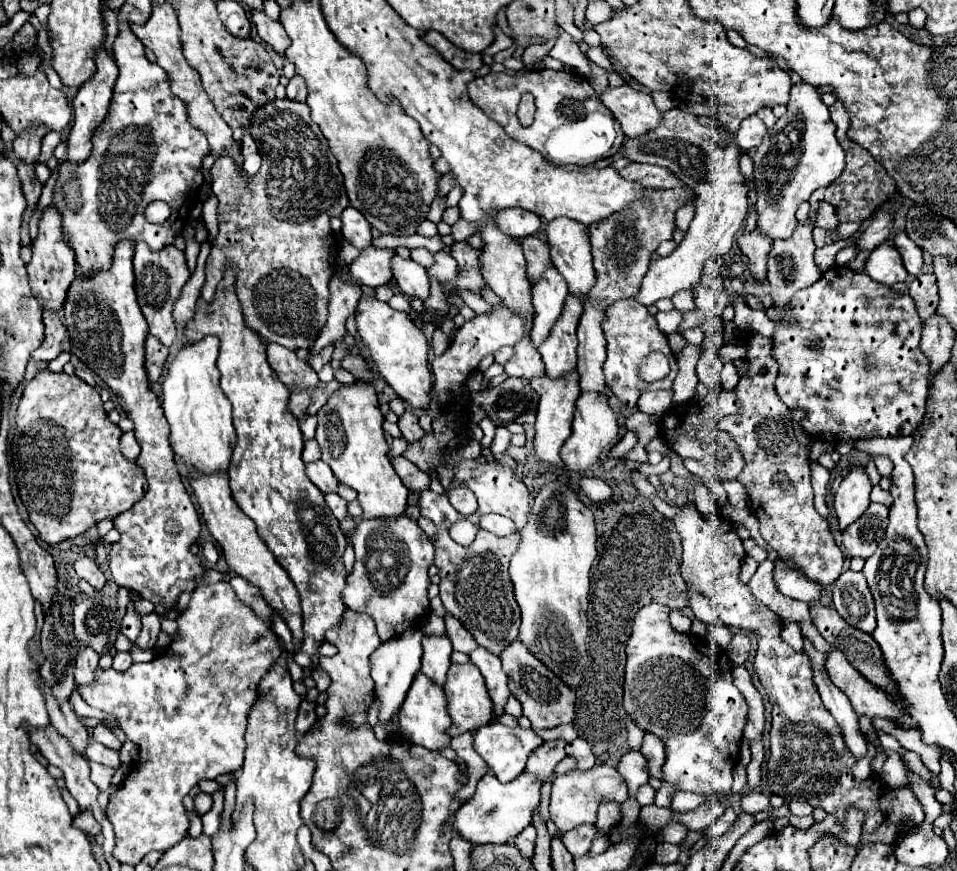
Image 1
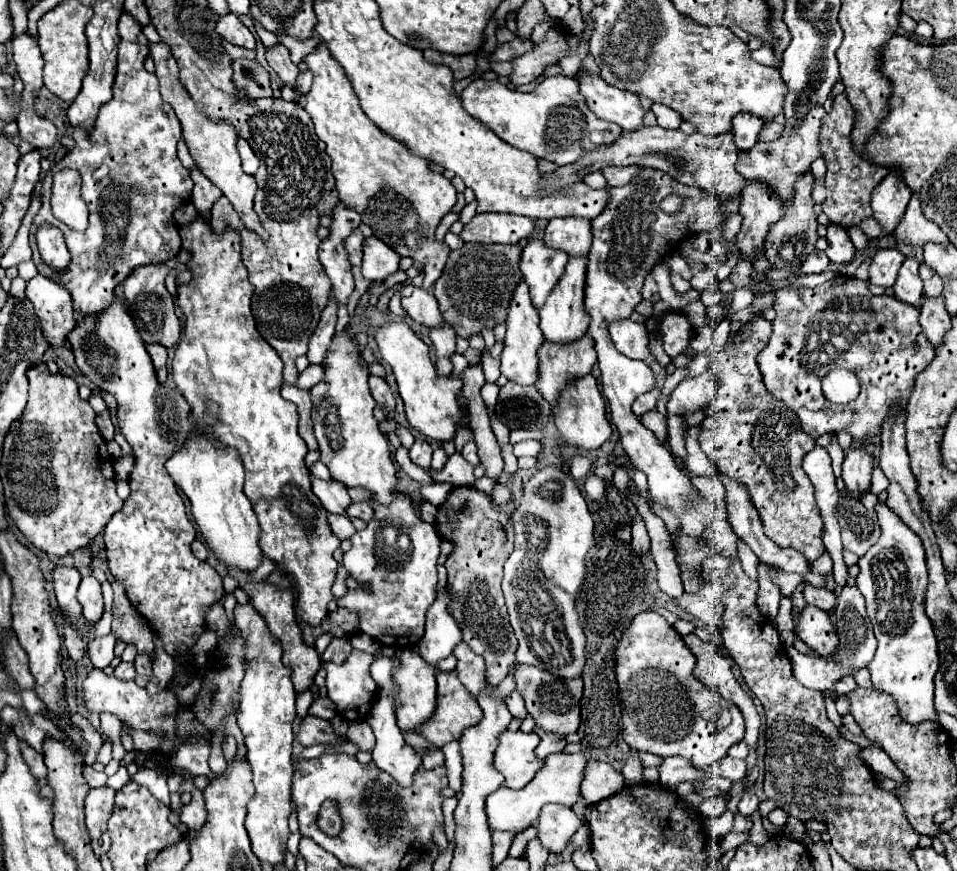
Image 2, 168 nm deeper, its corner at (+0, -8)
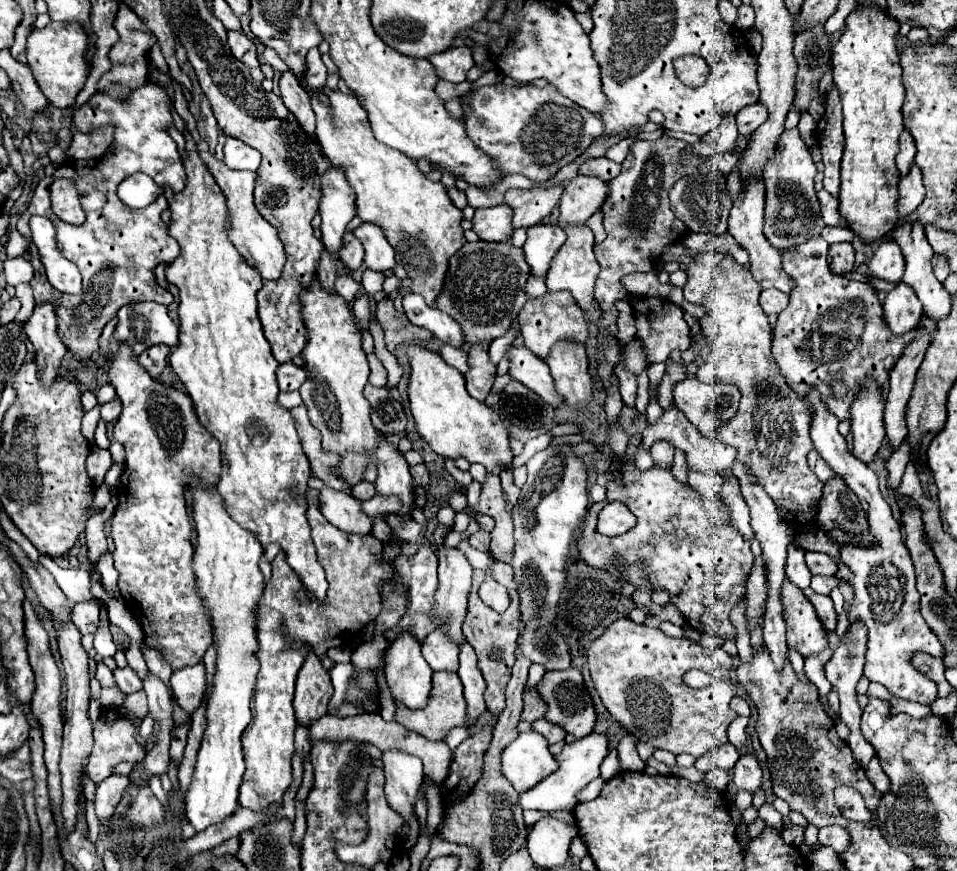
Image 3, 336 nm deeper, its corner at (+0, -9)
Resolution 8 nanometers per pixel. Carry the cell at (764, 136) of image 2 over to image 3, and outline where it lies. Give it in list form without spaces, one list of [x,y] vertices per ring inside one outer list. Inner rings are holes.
[[[798,128],[784,130],[778,138],[774,156],[764,166],[764,186],[766,186],[766,210],[764,210],[764,232],[770,244],[784,244],[780,248],[792,248],[806,242],[812,236],[818,236],[824,230],[820,216],[820,202],[814,190],[816,166],[800,138]],[[776,164],[776,166],[774,166]]]

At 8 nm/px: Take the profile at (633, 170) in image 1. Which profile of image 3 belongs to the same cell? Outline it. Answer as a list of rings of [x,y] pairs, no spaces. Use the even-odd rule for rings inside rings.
[[[590,158],[586,162],[580,164],[578,168],[578,174],[584,174],[584,176],[598,176],[602,180],[612,180],[620,174],[620,164],[608,160],[608,158]]]

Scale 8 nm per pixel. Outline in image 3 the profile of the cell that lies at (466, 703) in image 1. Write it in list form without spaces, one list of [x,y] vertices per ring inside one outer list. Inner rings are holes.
[[[434,672],[432,692],[430,692],[430,700],[428,700],[426,708],[410,710],[404,704],[396,702],[394,720],[398,724],[402,724],[406,730],[412,730],[412,732],[416,732],[416,734],[420,734],[424,738],[444,740],[444,736],[454,726],[462,726],[466,722],[466,702],[464,702],[464,696],[462,696],[462,682],[460,682],[458,674],[454,674],[454,672]]]

